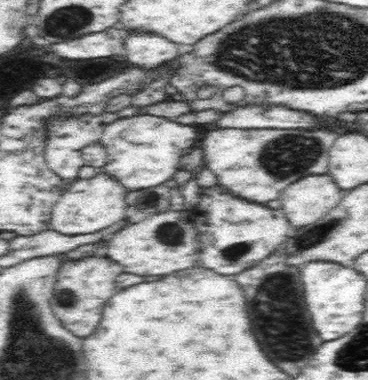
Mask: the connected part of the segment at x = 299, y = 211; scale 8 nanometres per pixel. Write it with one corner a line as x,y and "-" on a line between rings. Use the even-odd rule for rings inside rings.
330,175
307,176
284,189
278,201
280,211
289,224
304,227
318,221
328,211
337,207
344,191
337,189

